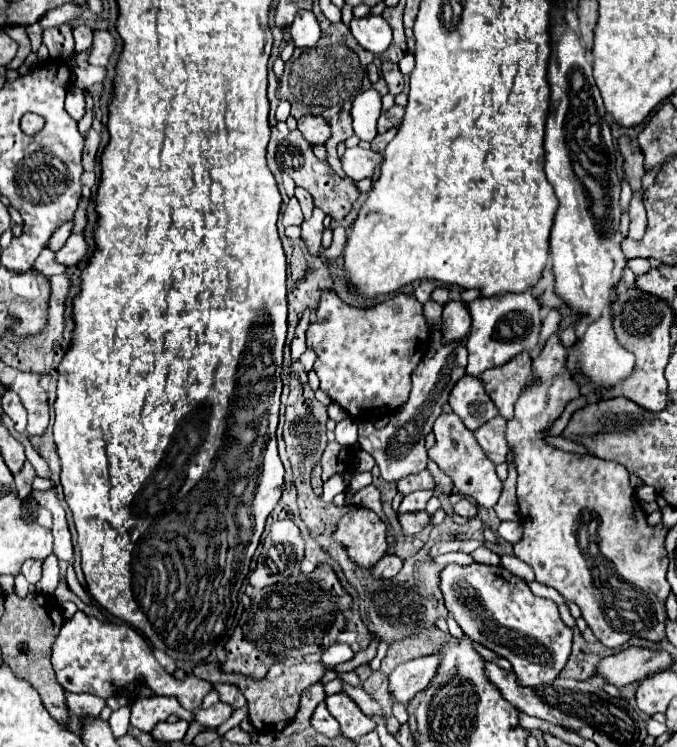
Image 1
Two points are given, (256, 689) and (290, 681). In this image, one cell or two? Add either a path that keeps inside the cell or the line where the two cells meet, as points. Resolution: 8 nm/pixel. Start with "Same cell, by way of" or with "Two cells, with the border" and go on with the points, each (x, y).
Same cell, by way of (274, 683)

